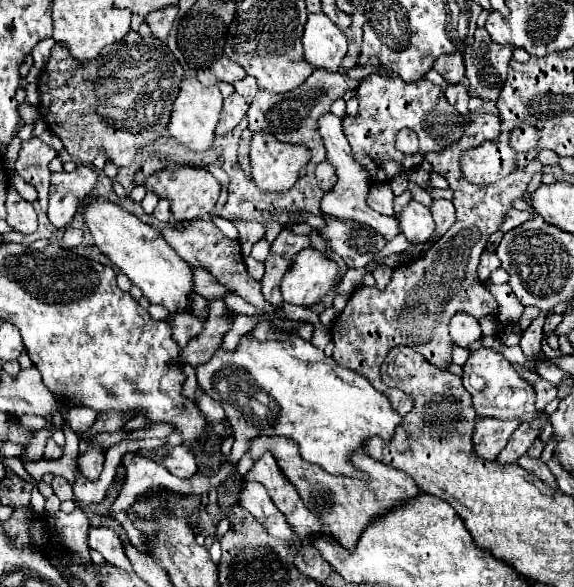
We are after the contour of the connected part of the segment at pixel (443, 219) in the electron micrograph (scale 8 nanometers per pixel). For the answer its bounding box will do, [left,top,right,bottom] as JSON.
[425,199,456,244]

